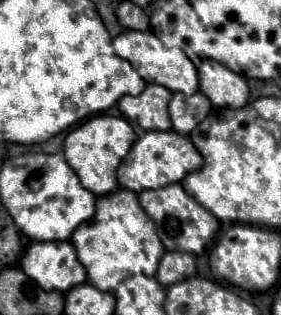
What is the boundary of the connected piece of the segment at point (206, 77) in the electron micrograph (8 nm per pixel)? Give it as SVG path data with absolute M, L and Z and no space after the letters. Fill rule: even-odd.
M209 58L199 66L199 90L217 108L239 108L249 100L249 86L245 78Z

